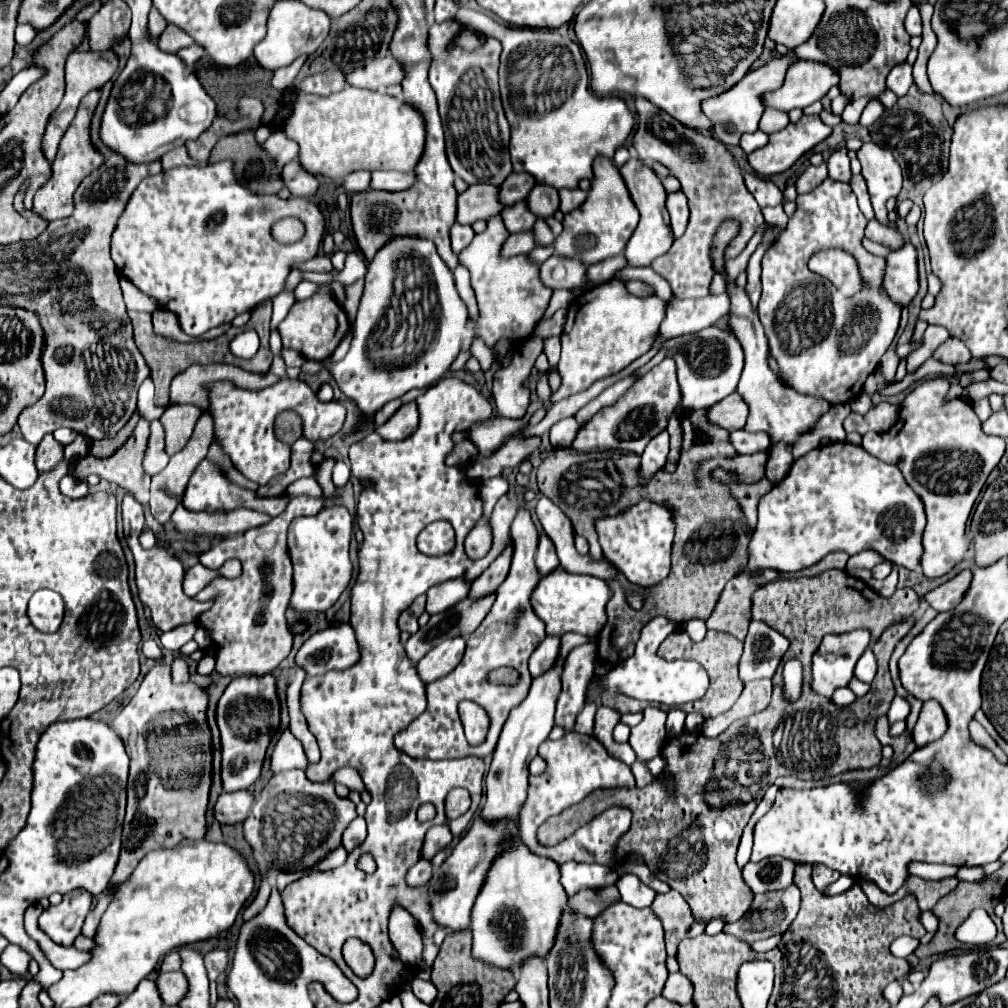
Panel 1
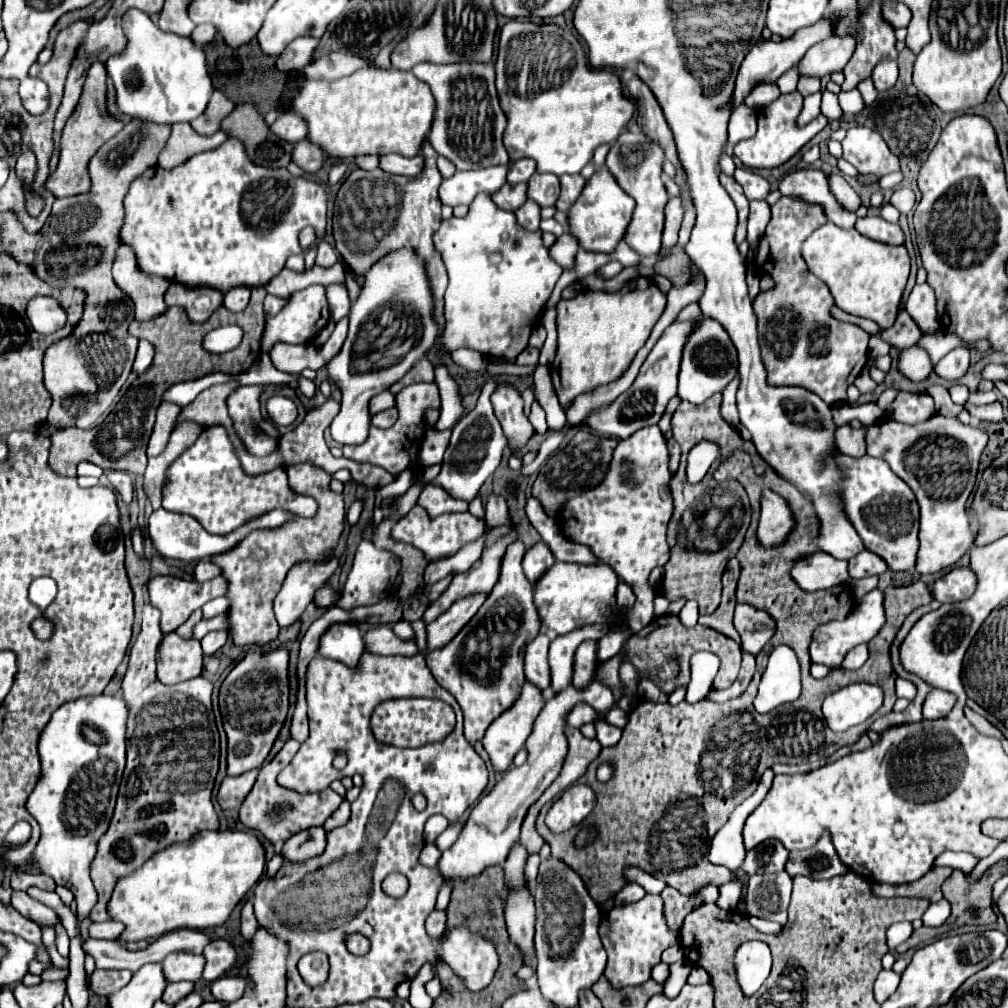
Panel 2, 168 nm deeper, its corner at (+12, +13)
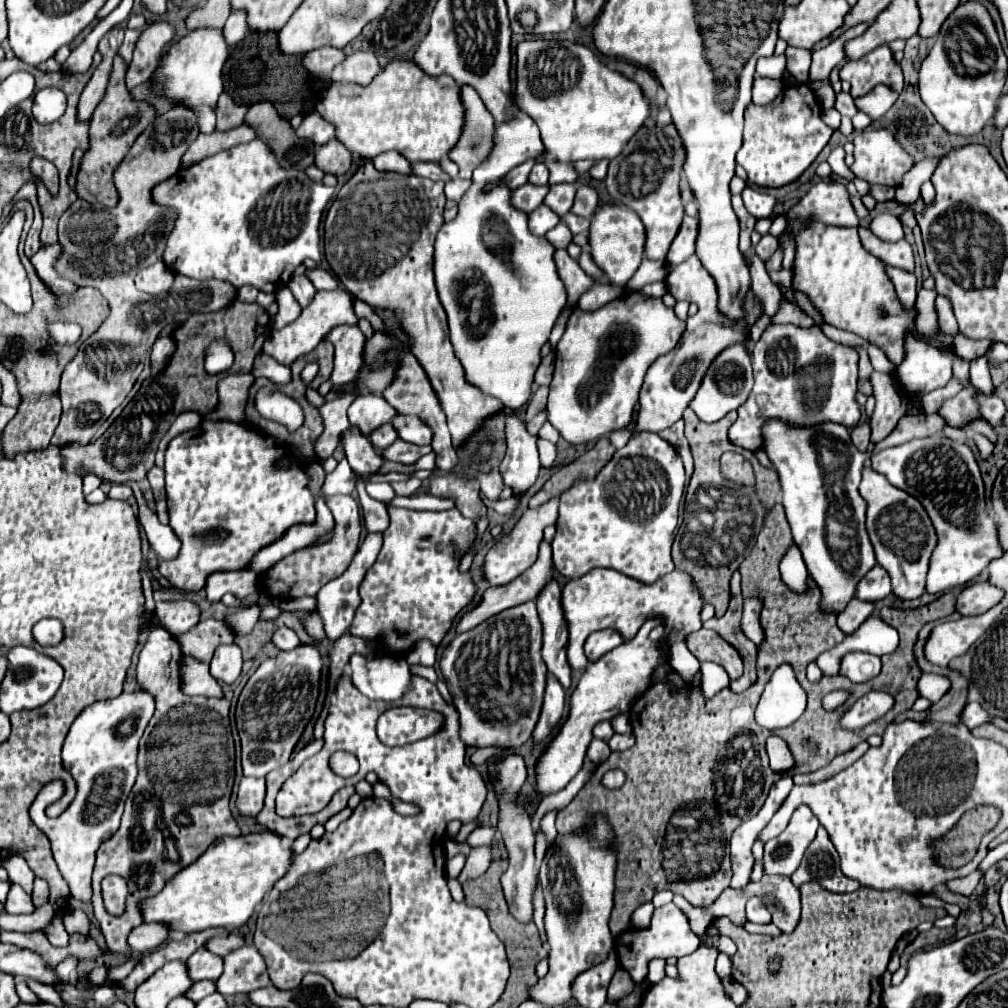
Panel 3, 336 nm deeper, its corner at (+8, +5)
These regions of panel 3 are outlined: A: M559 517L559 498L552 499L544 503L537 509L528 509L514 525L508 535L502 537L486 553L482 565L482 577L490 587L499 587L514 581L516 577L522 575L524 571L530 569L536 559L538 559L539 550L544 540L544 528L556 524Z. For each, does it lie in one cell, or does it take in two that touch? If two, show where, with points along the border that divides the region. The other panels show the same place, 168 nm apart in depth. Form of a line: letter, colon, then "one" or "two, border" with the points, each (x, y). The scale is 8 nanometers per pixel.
A: one

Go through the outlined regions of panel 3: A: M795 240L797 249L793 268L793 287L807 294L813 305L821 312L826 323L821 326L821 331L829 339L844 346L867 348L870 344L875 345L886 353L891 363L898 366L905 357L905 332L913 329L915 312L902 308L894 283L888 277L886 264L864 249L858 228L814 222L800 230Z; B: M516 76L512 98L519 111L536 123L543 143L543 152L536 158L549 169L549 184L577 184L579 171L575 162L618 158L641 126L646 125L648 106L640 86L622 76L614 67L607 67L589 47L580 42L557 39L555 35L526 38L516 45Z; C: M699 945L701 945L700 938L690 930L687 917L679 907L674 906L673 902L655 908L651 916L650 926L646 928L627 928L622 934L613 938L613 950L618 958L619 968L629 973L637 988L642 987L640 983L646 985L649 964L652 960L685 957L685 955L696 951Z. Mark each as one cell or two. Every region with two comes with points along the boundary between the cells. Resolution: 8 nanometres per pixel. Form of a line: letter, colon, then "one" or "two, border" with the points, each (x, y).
A: two, border (826, 324), (829, 323), (859, 334), (871, 343)
B: one
C: one

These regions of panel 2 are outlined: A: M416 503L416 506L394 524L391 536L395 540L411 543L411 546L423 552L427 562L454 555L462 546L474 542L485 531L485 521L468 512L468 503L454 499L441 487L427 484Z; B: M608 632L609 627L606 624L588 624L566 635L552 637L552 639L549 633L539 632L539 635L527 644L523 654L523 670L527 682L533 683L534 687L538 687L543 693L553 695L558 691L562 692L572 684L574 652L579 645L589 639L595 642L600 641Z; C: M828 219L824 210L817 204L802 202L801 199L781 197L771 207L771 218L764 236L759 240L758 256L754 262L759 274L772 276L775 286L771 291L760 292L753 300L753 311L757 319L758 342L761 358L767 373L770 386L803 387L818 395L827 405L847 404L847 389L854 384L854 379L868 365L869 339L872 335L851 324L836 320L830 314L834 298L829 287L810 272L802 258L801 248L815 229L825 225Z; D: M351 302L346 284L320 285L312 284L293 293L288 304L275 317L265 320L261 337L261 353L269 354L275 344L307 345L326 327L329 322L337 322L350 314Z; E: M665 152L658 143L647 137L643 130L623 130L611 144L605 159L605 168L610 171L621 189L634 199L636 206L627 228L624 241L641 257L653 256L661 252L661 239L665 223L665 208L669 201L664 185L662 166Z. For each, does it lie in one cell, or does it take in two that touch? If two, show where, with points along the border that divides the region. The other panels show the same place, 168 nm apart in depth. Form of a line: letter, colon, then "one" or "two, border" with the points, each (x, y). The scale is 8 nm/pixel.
A: two, border (416, 505), (420, 505), (431, 518), (447, 512), (467, 511)
B: two, border (551, 639), (546, 656), (550, 669), (548, 692)
C: one
D: two, border (326, 286), (326, 300), (332, 320)
E: one

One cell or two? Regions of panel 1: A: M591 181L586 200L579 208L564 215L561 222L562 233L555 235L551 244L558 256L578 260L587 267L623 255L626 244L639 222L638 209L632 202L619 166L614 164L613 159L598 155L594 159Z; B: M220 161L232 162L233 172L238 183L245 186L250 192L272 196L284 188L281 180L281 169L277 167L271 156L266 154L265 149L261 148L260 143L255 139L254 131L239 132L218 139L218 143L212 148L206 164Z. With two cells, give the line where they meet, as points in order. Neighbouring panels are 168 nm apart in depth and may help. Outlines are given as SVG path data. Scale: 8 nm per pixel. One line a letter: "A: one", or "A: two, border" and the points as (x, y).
A: one
B: one

